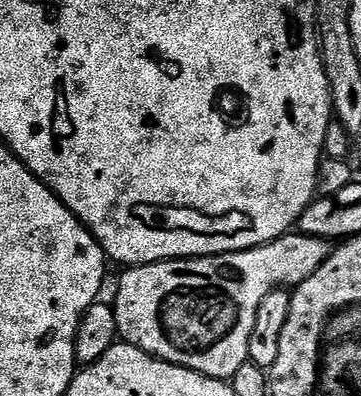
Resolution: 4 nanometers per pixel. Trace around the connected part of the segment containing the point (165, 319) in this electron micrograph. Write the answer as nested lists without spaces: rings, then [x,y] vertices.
[[[291,232],[285,234],[283,238],[276,239],[275,242],[269,242],[251,250],[237,250],[231,254],[210,254],[206,258],[179,258],[168,262],[151,262],[149,266],[127,269],[126,275],[118,282],[118,295],[112,298],[119,335],[125,341],[137,344],[144,353],[150,354],[154,358],[161,358],[163,362],[171,362],[177,366],[195,370],[209,378],[229,380],[232,376],[236,376],[240,364],[248,361],[248,339],[252,336],[252,324],[256,324],[256,308],[260,308],[264,296],[268,296],[268,292],[273,290],[297,288],[301,282],[308,280],[308,276],[312,276],[312,272],[316,272],[316,268],[320,268],[320,264],[324,264],[324,260],[328,260],[331,249],[332,242],[329,238],[317,238],[301,232]]]

